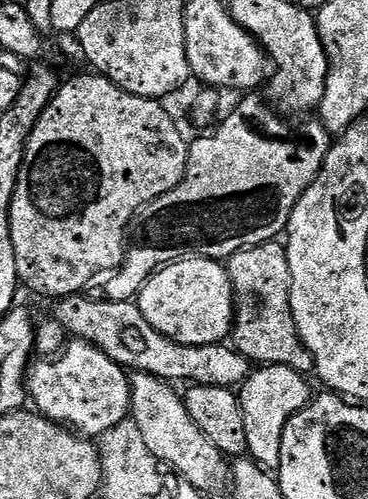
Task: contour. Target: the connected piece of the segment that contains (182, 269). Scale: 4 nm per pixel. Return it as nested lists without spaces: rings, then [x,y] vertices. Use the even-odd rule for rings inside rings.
[[[186,257],[184,261],[173,261],[171,264],[158,269],[156,273],[148,277],[147,282],[143,285],[143,289],[137,298],[137,304],[141,315],[145,315],[145,319],[157,332],[169,339],[173,339],[179,345],[218,345],[226,342],[231,336],[231,326],[235,319],[235,292],[231,290],[231,280],[229,279],[226,268],[218,260],[210,257]]]

